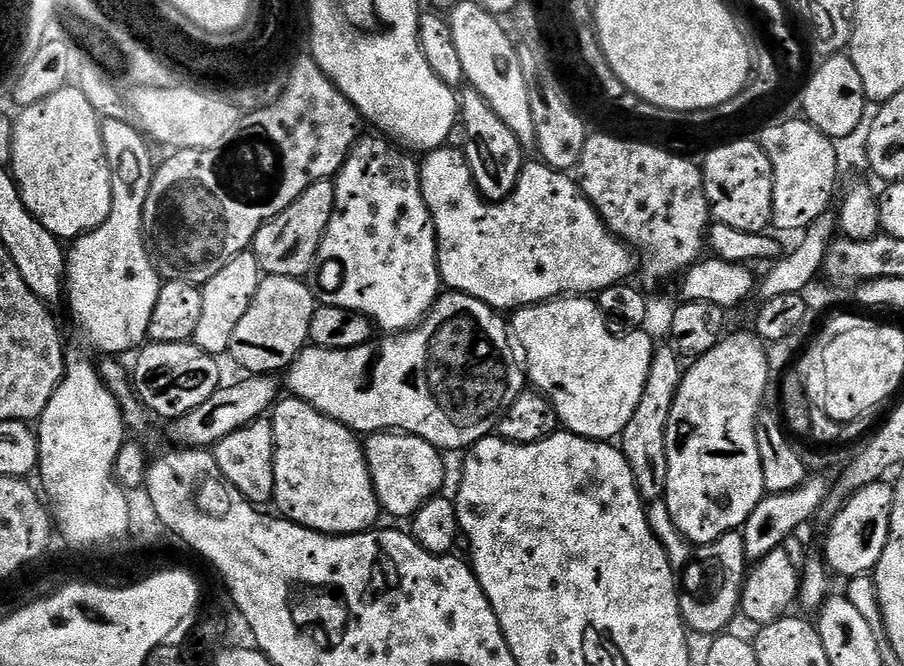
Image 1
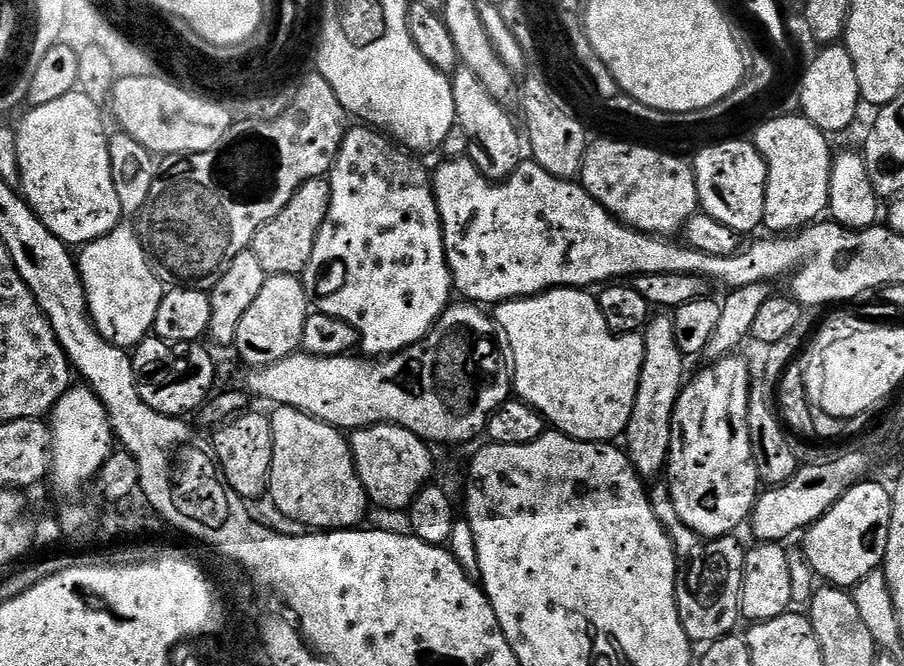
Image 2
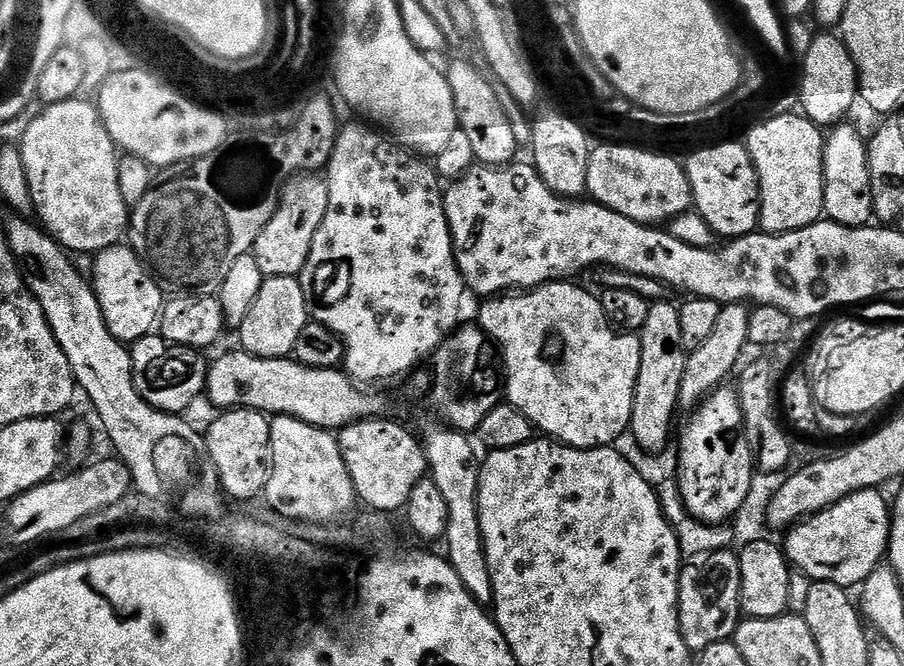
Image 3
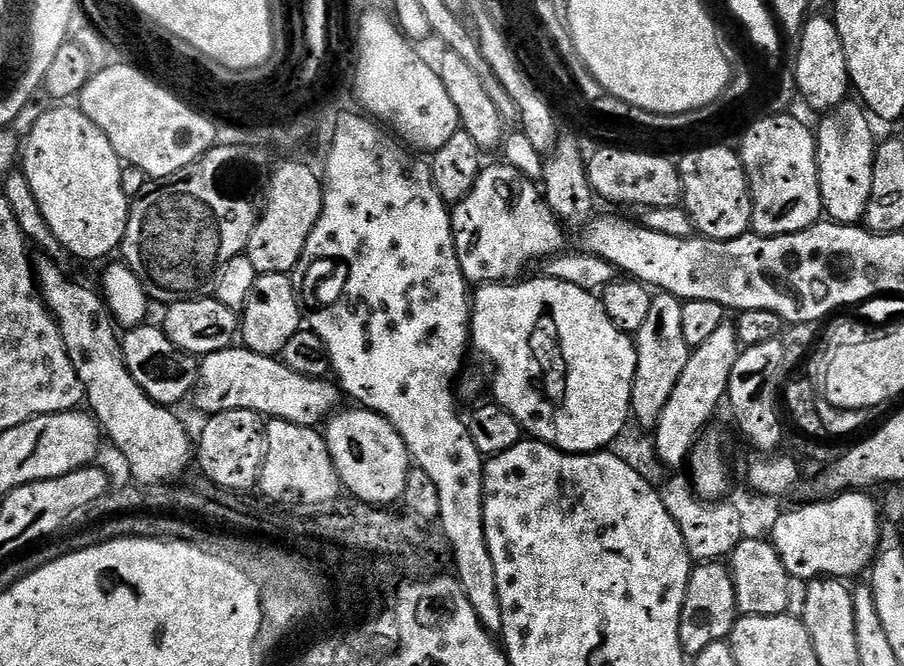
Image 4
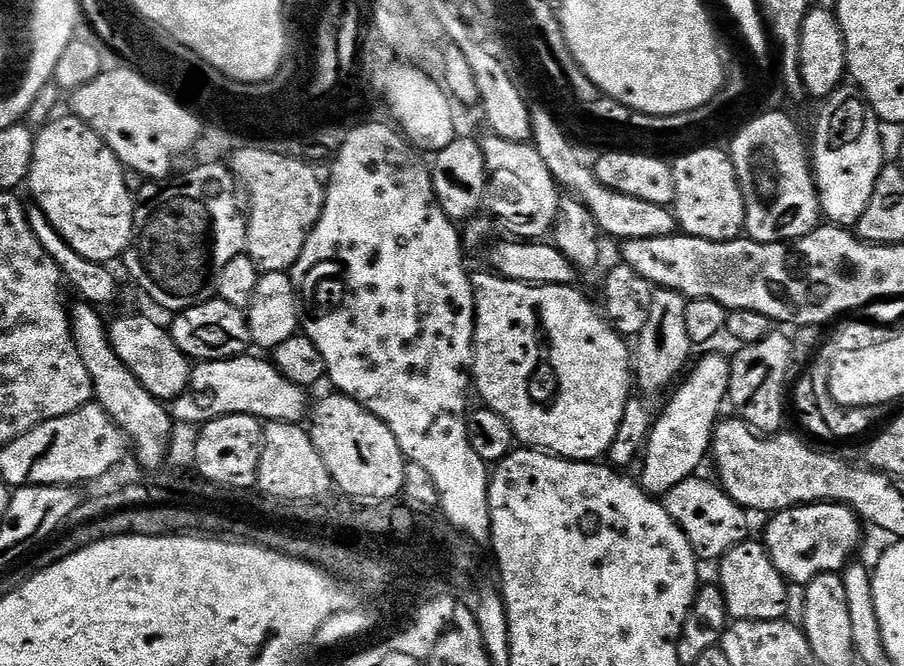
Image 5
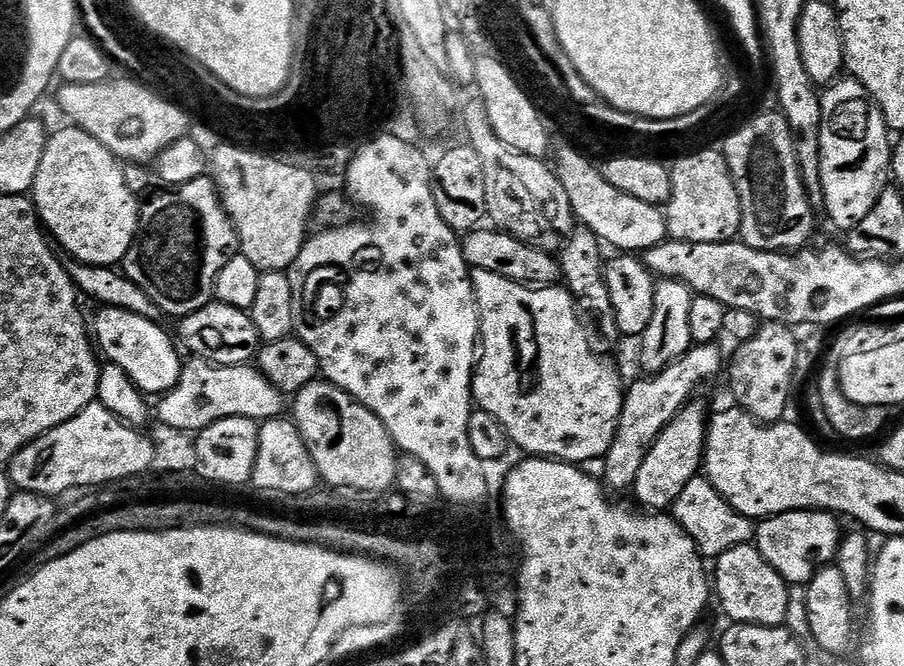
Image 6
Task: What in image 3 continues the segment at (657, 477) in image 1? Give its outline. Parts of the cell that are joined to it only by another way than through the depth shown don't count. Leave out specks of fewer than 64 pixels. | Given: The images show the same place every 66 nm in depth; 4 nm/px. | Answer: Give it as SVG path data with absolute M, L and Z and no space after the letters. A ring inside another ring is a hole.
M653 303L650 314L646 314L646 326L642 326L638 333L640 365L638 382L634 386L630 436L636 439L637 446L644 452L660 452L667 446L672 436L672 419L676 416L676 408L681 407L682 374L686 370L688 352L678 323L679 307L668 303Z

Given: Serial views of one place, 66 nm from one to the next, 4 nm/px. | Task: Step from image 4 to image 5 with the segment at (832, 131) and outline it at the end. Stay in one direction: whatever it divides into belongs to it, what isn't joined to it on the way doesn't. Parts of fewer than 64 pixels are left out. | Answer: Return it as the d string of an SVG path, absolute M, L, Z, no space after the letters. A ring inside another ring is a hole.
M841 86L823 101L824 109L820 112L820 117L816 120L816 137L810 140L810 163L816 181L816 193L820 195L820 211L825 221L831 222L833 225L851 229L862 218L862 214L866 214L866 206L870 206L870 194L874 194L874 182L878 182L878 174L884 169L886 157L884 157L884 140L880 137L881 121L876 119L875 114L868 106L868 101L855 87Z

